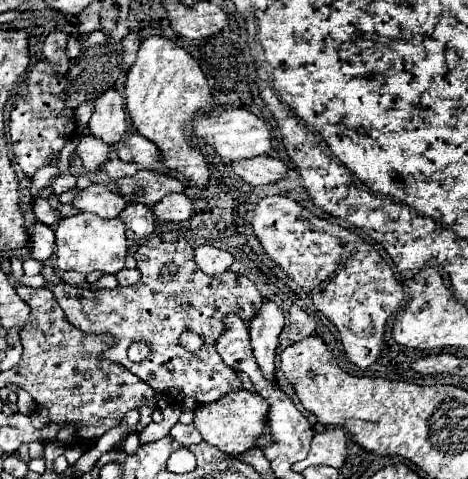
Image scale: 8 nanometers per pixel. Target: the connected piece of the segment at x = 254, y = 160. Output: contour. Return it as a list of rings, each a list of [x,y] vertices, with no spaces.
[[[248,157],[240,161],[230,161],[236,175],[240,175],[248,185],[276,183],[286,177],[286,165],[274,157]]]

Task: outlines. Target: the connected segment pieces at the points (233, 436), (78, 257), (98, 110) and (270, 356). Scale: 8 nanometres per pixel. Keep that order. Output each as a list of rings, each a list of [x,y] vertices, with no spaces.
[[[246,389],[232,391],[216,403],[200,405],[198,413],[194,413],[194,425],[202,433],[204,441],[218,447],[228,455],[242,455],[256,447],[260,433],[264,433],[264,425],[268,423],[268,403],[258,395]]]
[[[76,213],[72,217],[60,219],[56,233],[56,267],[60,271],[78,271],[88,275],[90,271],[102,273],[118,273],[124,269],[124,257],[128,249],[128,241],[124,235],[124,223],[116,219],[102,219],[94,213]]]
[[[108,89],[94,103],[94,113],[90,117],[90,135],[102,139],[108,145],[118,143],[126,133],[126,111],[124,97],[116,89]]]
[[[264,299],[258,315],[252,319],[252,329],[250,329],[250,345],[252,353],[256,357],[256,363],[262,371],[262,375],[274,383],[274,357],[276,357],[276,345],[278,345],[278,335],[284,327],[284,315],[280,307],[268,299]]]

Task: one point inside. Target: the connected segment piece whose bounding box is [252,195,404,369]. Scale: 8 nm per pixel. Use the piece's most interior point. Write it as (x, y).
(347, 280)

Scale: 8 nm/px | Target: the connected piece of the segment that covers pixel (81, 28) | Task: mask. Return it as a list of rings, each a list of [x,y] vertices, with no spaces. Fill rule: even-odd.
[[[92,3],[78,15],[78,35],[88,35],[88,33],[100,29],[98,13],[100,13],[100,3]]]

